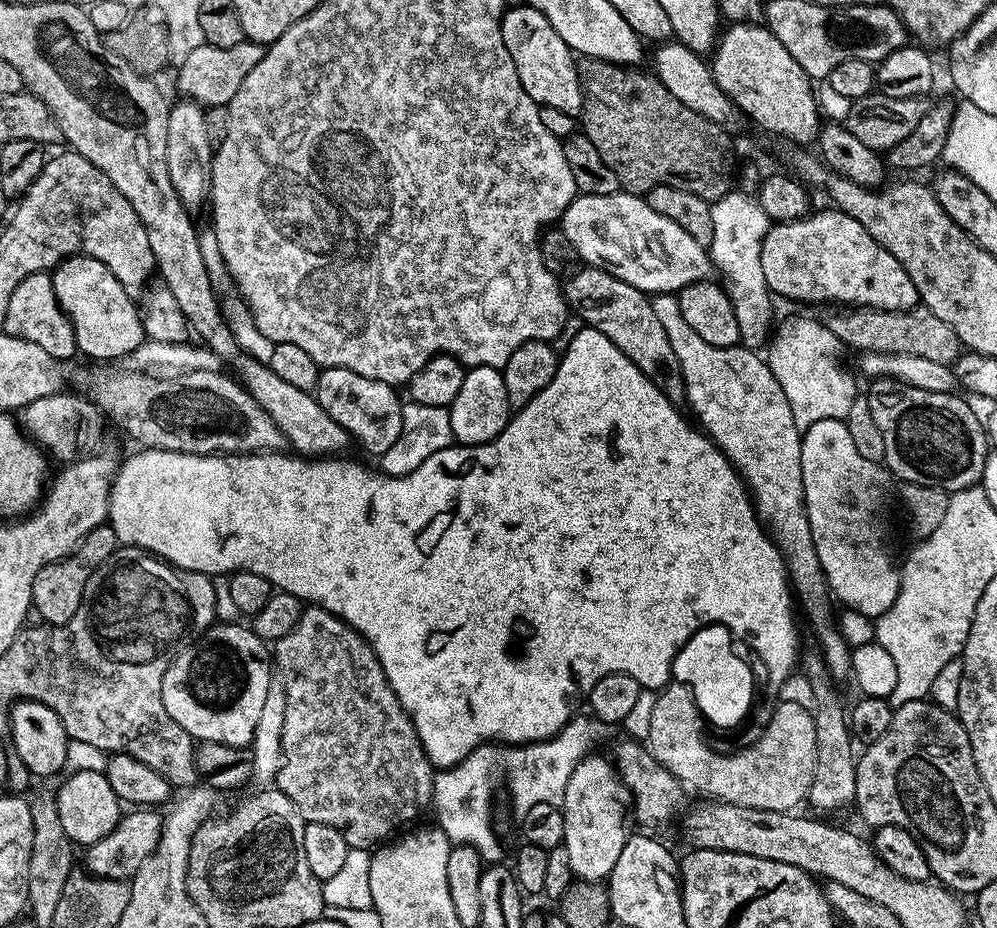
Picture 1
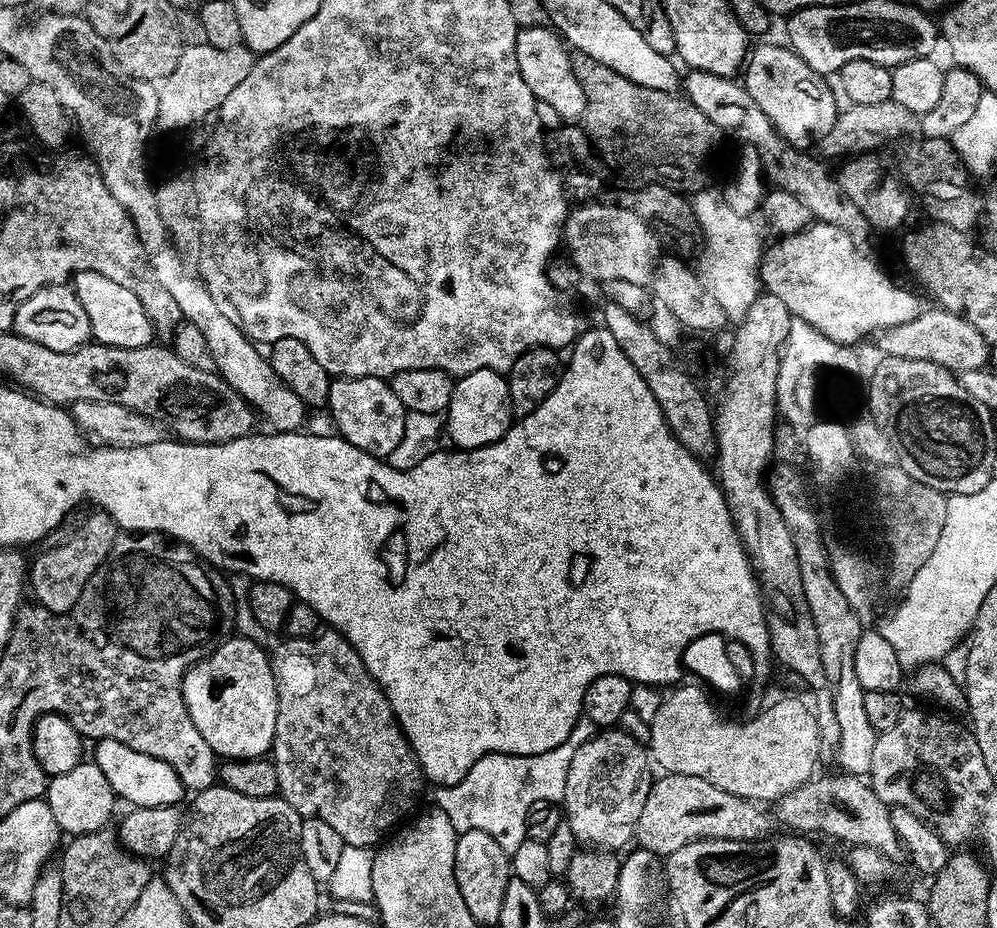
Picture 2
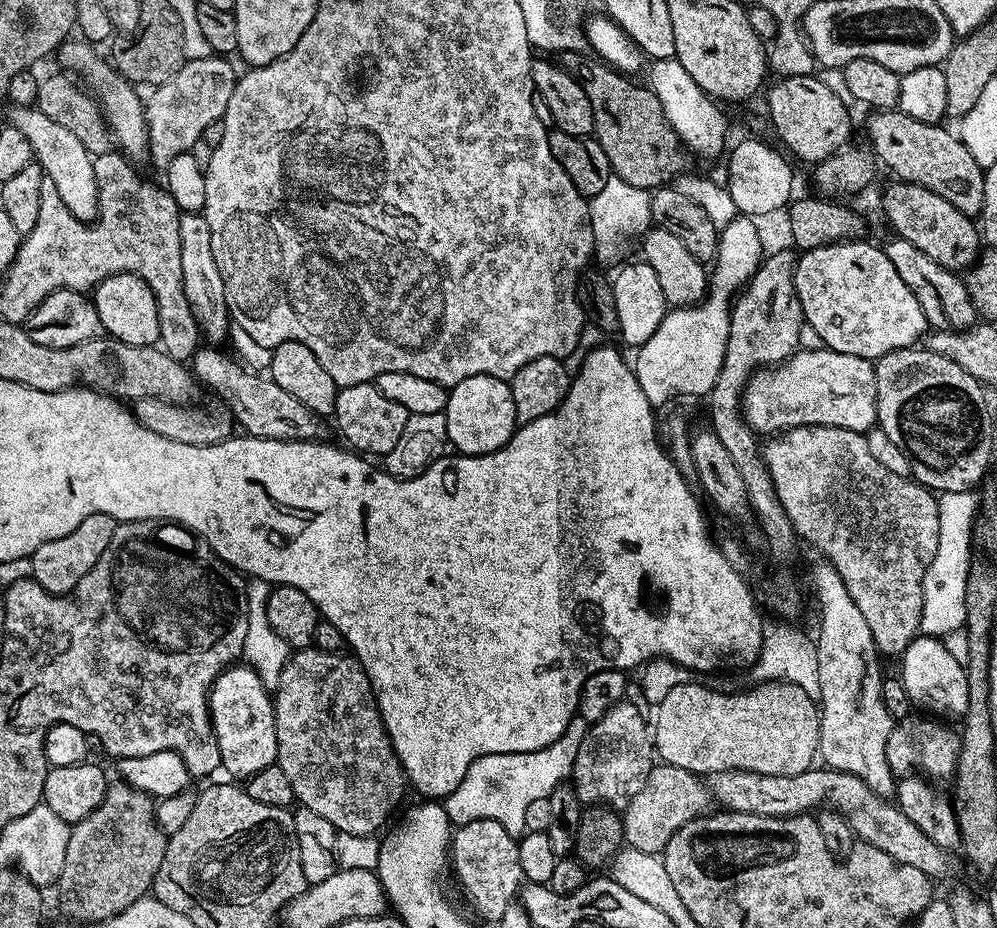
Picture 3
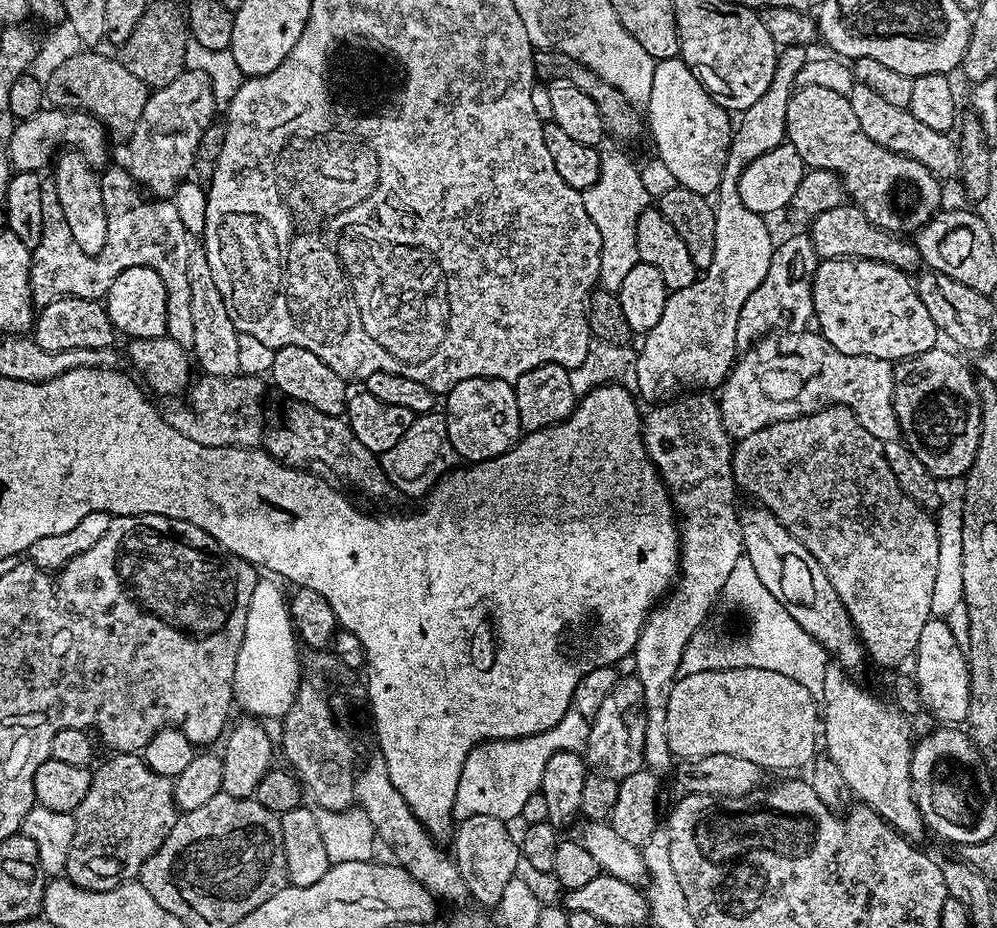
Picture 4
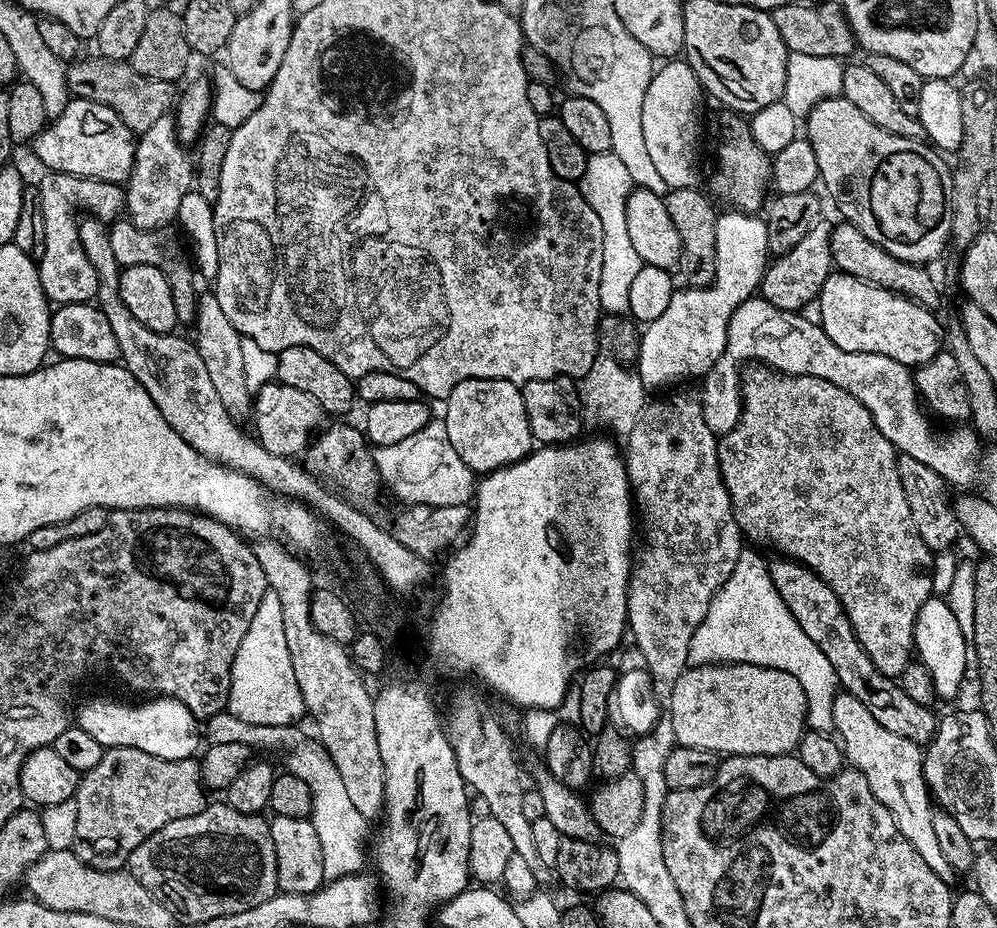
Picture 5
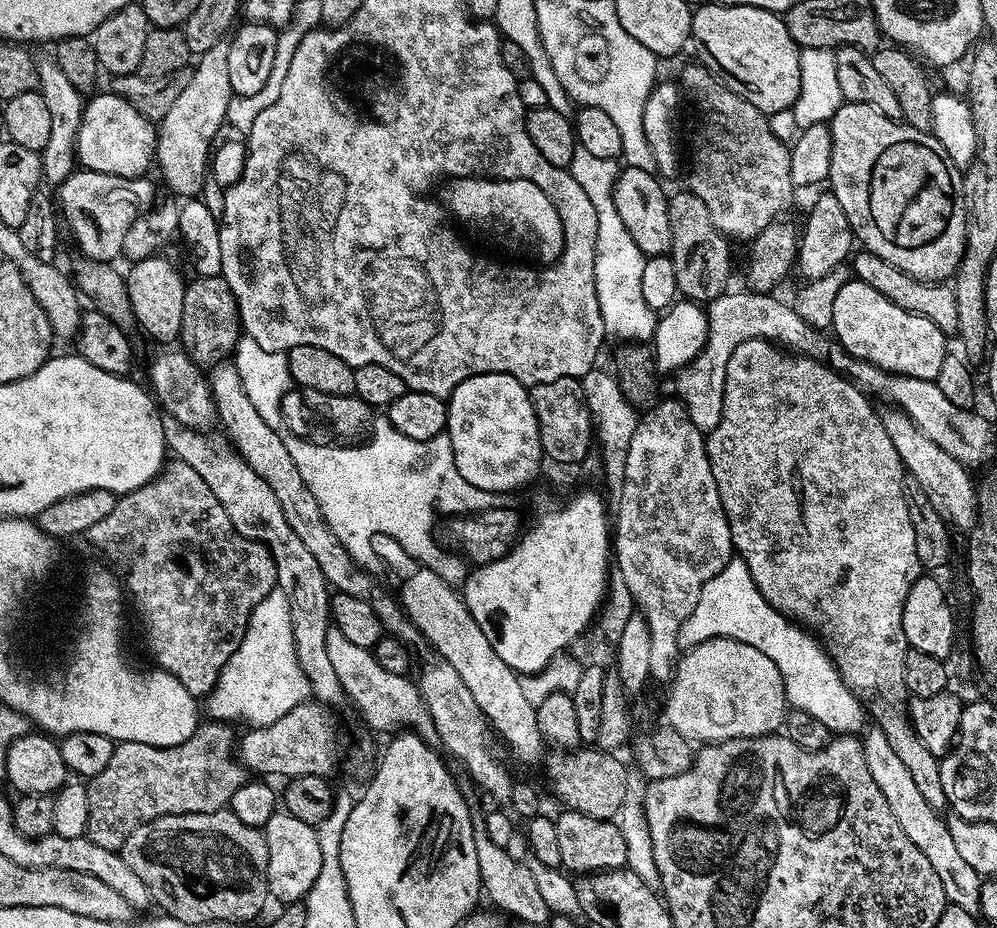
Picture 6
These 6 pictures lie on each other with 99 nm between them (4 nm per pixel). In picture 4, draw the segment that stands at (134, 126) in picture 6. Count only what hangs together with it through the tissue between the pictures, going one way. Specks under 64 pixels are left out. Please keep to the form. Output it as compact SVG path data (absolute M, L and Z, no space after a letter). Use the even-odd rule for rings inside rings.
M45 106L38 114L34 114L28 120L19 121L13 127L8 143L8 161L12 163L15 171L40 172L44 167L49 167L57 149L67 146L80 152L91 168L100 170L109 163L108 144L110 145L108 130L97 116L79 110Z

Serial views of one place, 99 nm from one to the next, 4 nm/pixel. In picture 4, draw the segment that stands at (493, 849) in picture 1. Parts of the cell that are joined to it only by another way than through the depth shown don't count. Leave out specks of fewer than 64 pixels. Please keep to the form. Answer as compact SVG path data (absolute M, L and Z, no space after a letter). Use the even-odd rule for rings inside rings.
M568 709L561 722L542 735L525 736L522 739L489 740L472 748L463 764L462 775L455 790L452 817L462 821L484 814L505 822L515 821L532 793L539 791L545 764L554 753L579 752L587 744L591 721L576 709Z

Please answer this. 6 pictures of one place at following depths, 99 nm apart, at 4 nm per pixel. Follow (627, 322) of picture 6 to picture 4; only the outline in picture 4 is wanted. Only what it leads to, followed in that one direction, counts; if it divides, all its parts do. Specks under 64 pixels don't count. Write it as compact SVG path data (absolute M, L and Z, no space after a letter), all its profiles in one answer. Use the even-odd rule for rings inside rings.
M605 147L600 152L600 169L598 180L594 186L583 189L582 195L586 214L590 214L594 226L598 226L598 234L602 234L602 266L600 267L599 287L607 292L617 293L625 281L626 274L640 262L636 227L638 218L649 207L650 198L646 194L646 186L642 186L640 169L636 162L623 152L623 147Z

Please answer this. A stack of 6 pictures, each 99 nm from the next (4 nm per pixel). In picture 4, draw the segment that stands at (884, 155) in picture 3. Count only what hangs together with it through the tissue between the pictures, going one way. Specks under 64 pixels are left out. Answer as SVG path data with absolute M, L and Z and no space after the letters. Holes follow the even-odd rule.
M855 83L847 98L858 118L858 126L862 126L862 131L866 133L866 138L870 138L870 142L878 142L878 146L886 150L914 158L914 162L922 162L922 166L926 166L926 170L930 170L941 181L947 182L951 176L952 179L959 177L960 149L949 133L930 130L930 126L918 122L918 118L914 118L914 114L908 109L885 102L874 90L870 90L870 86Z

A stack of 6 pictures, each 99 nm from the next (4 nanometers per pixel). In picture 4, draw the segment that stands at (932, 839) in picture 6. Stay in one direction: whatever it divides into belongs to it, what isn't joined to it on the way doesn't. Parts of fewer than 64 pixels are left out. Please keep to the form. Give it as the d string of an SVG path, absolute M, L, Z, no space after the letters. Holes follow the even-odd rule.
M829 666L824 679L824 695L822 697L822 744L826 747L827 756L834 766L842 770L842 778L846 778L846 786L850 786L853 797L861 805L875 810L891 828L895 828L901 836L916 842L926 832L926 825L918 806L914 802L912 783L910 782L910 762L914 747L913 737L908 737L909 721L896 711L891 703L879 700L872 692L867 692L860 684L855 684L853 677L839 666Z

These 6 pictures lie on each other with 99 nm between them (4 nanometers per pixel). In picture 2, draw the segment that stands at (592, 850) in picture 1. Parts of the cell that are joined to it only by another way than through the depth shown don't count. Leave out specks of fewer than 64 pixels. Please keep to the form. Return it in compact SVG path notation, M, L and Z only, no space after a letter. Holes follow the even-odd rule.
M600 730L595 733L584 745L578 747L577 753L569 764L569 773L566 774L565 796L562 801L562 816L574 830L577 841L581 845L601 850L627 849L633 843L638 826L638 817L642 814L642 806L646 806L646 794L650 794L654 772L648 769L650 765L650 752L644 744L632 741L636 739L628 730Z

